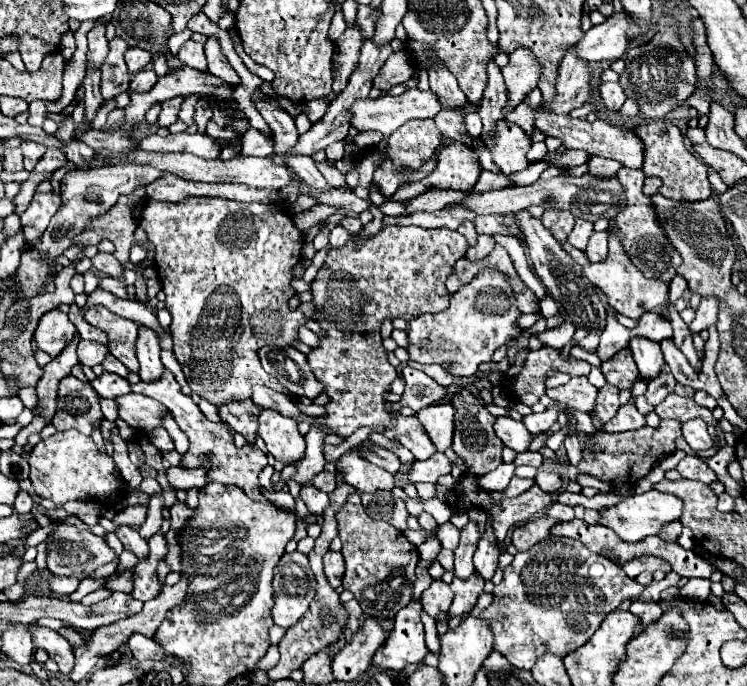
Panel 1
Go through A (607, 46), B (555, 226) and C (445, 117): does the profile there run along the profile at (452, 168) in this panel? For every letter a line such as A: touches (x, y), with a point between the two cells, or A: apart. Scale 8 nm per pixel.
A: apart
B: apart
C: touches (462, 143)

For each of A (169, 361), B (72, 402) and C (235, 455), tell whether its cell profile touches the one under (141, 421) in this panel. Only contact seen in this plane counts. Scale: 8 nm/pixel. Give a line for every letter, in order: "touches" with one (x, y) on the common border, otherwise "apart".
A: apart
B: apart
C: touches (153, 399)

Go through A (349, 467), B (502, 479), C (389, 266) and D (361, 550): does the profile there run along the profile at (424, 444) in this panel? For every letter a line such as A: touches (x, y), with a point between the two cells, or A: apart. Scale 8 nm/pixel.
A: apart
B: apart
C: touches (394, 426)
D: apart

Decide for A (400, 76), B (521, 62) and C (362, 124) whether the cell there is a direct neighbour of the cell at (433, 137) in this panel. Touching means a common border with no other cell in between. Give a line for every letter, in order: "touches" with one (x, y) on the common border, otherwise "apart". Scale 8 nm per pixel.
A: apart
B: apart
C: touches (407, 122)

